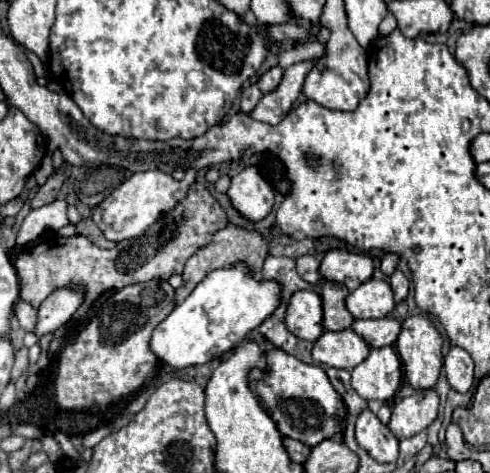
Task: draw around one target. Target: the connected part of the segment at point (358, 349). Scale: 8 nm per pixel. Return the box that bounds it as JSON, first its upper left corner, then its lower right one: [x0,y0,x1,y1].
[313,329,369,371]

